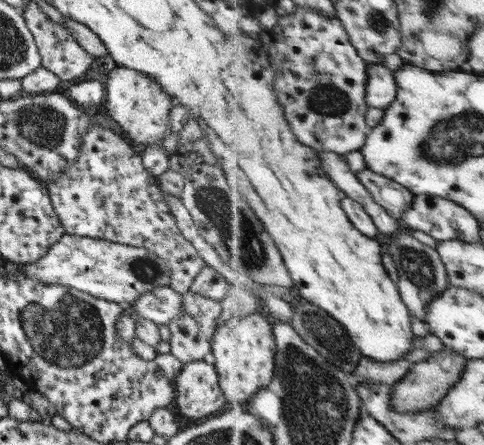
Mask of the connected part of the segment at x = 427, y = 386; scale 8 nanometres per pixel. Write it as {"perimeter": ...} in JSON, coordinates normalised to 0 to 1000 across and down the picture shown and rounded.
{"perimeter":[[[915,778],[909,789],[897,791],[890,809],[855,818],[849,831],[814,863],[810,910],[826,928],[851,928],[905,912],[928,885],[928,879],[952,854],[965,816],[967,807],[961,800]]]}

